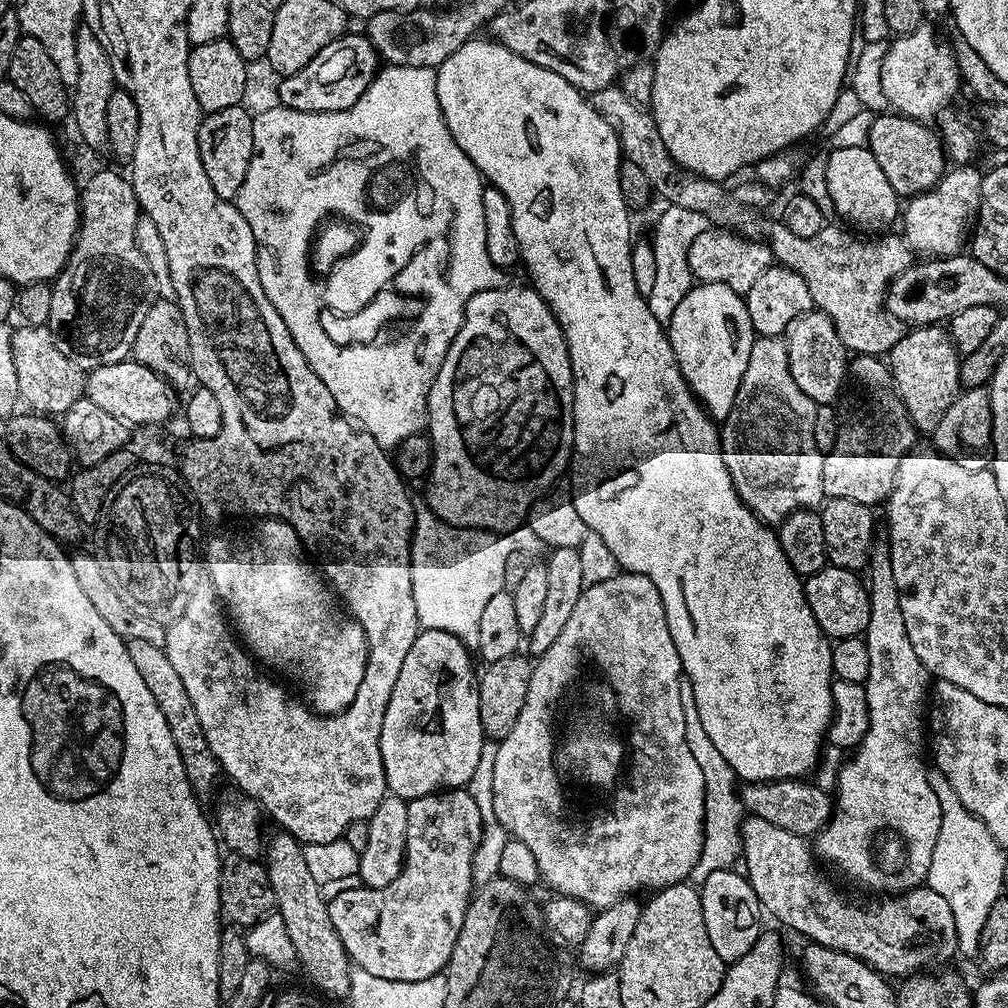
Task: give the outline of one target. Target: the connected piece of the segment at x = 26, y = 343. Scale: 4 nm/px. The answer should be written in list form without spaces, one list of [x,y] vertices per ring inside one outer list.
[[[21,323],[12,333],[14,369],[17,375],[19,399],[31,411],[53,418],[59,417],[74,402],[84,396],[85,373],[58,346],[54,346],[54,338],[50,330],[38,325]]]

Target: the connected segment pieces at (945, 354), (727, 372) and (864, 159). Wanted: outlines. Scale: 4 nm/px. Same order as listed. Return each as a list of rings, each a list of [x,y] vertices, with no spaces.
[[[940,324],[916,326],[905,331],[892,351],[887,353],[886,363],[892,373],[894,392],[900,395],[899,403],[912,420],[917,433],[932,433],[938,426],[938,422],[942,422],[946,410],[950,410],[950,406],[960,395],[961,359],[947,327]]]
[[[697,283],[675,307],[673,317],[666,325],[666,331],[670,346],[674,350],[676,365],[682,370],[690,390],[704,405],[705,412],[713,420],[724,421],[734,406],[738,386],[742,386],[742,374],[746,374],[746,362],[750,362],[752,344],[758,338],[750,322],[745,297],[739,292],[730,290],[730,286],[725,284]]]
[[[866,146],[862,147],[838,147],[832,148],[828,152],[826,182],[829,183],[830,198],[833,199],[836,216],[845,225],[852,227],[862,234],[878,234],[887,231],[887,228],[895,219],[900,216],[900,197],[894,190],[890,182],[886,179],[886,174],[878,167],[878,162],[874,161],[874,154]]]

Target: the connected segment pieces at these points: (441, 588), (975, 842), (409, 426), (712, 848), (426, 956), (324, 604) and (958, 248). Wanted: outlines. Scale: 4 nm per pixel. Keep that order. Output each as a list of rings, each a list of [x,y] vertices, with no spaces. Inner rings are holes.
[[[417,511],[412,529],[412,581],[414,582],[414,606],[418,609],[421,629],[446,630],[461,640],[469,650],[478,649],[478,622],[486,602],[494,594],[505,591],[504,575],[510,554],[529,552],[534,558],[545,551],[541,538],[527,526],[515,528],[512,532],[493,532],[478,528],[455,528],[445,520],[435,519],[431,511]]]
[[[935,770],[929,771],[930,790],[934,790],[934,794],[938,794],[938,806],[942,806],[942,826],[938,826],[938,842],[934,842],[934,858],[930,858],[930,870],[928,871],[927,887],[934,890],[934,894],[942,894],[942,898],[946,898],[946,902],[950,902],[950,910],[954,910],[954,926],[958,930],[958,942],[956,943],[959,955],[975,957],[980,951],[980,939],[982,938],[982,926],[986,923],[986,914],[990,914],[990,906],[994,906],[994,902],[1005,891],[1004,888],[1004,856],[1005,849],[1001,848],[1000,843],[990,834],[990,830],[977,818],[974,814],[970,814],[970,810],[966,810],[966,806],[962,806],[962,802],[958,800],[958,794],[954,794],[954,786],[950,786],[950,782],[946,780],[941,772]]]
[[[418,66],[381,67],[375,80],[372,81],[372,85],[366,90],[366,94],[362,94],[362,98],[358,98],[358,102],[354,102],[354,106],[350,106],[346,110],[303,112],[302,110],[290,110],[283,106],[275,107],[268,108],[265,112],[259,113],[257,111],[253,115],[254,154],[250,158],[250,170],[246,170],[246,182],[242,182],[242,190],[238,190],[234,201],[236,208],[242,214],[242,218],[246,218],[246,222],[250,222],[250,230],[254,230],[256,257],[258,258],[258,278],[262,282],[262,290],[266,290],[266,298],[270,298],[274,310],[278,310],[278,314],[282,314],[282,322],[286,322],[286,330],[290,330],[298,350],[302,350],[302,358],[306,358],[306,362],[310,362],[310,370],[314,370],[314,374],[318,374],[318,378],[322,378],[322,382],[326,382],[326,390],[330,390],[330,394],[334,394],[334,402],[340,407],[340,411],[349,420],[359,425],[363,431],[369,432],[374,438],[374,442],[381,444],[385,450],[395,450],[406,438],[425,431],[430,386],[446,358],[446,350],[450,350],[452,340],[456,337],[456,330],[451,329],[450,326],[411,325],[405,336],[400,336],[397,340],[390,341],[389,344],[375,342],[339,348],[334,342],[330,342],[325,331],[322,330],[322,323],[319,322],[320,311],[326,304],[326,301],[324,301],[326,288],[325,285],[312,281],[308,276],[306,245],[314,234],[316,220],[326,210],[335,212],[342,218],[353,217],[360,220],[360,224],[365,227],[366,243],[363,245],[360,254],[345,258],[343,263],[340,263],[339,269],[330,283],[330,290],[332,290],[331,307],[339,313],[357,311],[360,307],[366,306],[372,296],[393,283],[392,271],[397,268],[398,262],[403,262],[412,246],[421,244],[420,236],[428,237],[428,220],[436,220],[436,212],[454,212],[452,204],[460,204],[460,212],[476,212],[476,200],[482,200],[482,190],[486,187],[485,181],[482,179],[479,170],[474,166],[474,162],[470,162],[470,158],[462,150],[462,146],[458,146],[458,142],[454,142],[454,138],[442,118],[442,110],[438,106],[436,69],[434,68],[419,68]]]
[[[687,678],[681,679],[682,714],[686,718],[686,742],[690,746],[690,754],[698,761],[704,779],[704,841],[702,854],[698,862],[694,862],[694,870],[690,877],[693,885],[699,886],[710,878],[710,874],[718,874],[731,869],[732,864],[742,854],[744,840],[740,836],[740,826],[746,819],[744,805],[740,803],[738,777],[735,770],[718,754],[714,742],[706,735],[702,727],[702,718],[698,718],[698,706],[694,706],[694,690]]]
[[[464,788],[431,792],[429,796],[408,801],[404,868],[398,878],[394,878],[390,886],[381,888],[345,888],[342,894],[327,901],[330,921],[355,967],[366,970],[366,974],[374,974],[374,978],[398,982],[418,982],[441,975],[447,969],[450,954],[454,954],[454,942],[458,942],[458,930],[462,930],[462,918],[466,918],[468,902],[474,891],[474,850],[478,850],[483,833],[482,814],[472,795]]]
[[[264,518],[259,521],[259,524],[260,529],[258,529],[253,536],[242,537],[240,544],[235,544],[228,536],[216,536],[209,542],[208,560],[206,556],[206,578],[214,586],[221,605],[223,605],[227,615],[230,617],[231,627],[234,629],[237,637],[242,641],[245,649],[247,649],[265,669],[273,668],[274,671],[281,672],[284,676],[289,676],[294,683],[300,684],[301,690],[304,691],[305,697],[303,696],[303,699],[307,701],[312,711],[321,714],[345,712],[350,706],[350,702],[354,702],[354,694],[358,694],[358,686],[362,686],[362,678],[366,674],[366,662],[368,661],[366,634],[362,630],[362,626],[359,622],[353,620],[342,607],[336,593],[332,591],[328,581],[324,579],[321,569],[310,559],[310,553],[308,549],[305,548],[304,543],[298,538],[296,531],[281,520]]]
[[[957,165],[954,170],[949,169],[943,179],[936,184],[936,187],[930,191],[923,192],[921,195],[913,196],[907,201],[907,208],[902,212],[902,223],[905,228],[902,234],[908,245],[915,253],[922,253],[926,258],[939,258],[942,256],[959,255],[967,245],[969,238],[976,225],[977,214],[981,206],[981,178],[983,173],[981,169],[976,169],[975,165]]]

